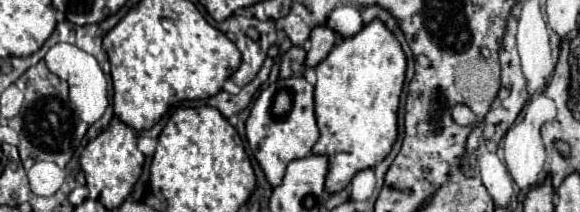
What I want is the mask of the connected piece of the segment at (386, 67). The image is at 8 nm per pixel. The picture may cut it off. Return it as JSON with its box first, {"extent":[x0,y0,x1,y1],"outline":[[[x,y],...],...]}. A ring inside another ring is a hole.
{"extent":[315,19,407,191],"outline":[[[381,19],[367,23],[357,35],[339,39],[329,55],[315,67],[315,115],[321,131],[315,155],[329,157],[325,189],[341,191],[357,171],[375,167],[397,141],[397,111],[405,85],[407,57],[401,43]]]}

